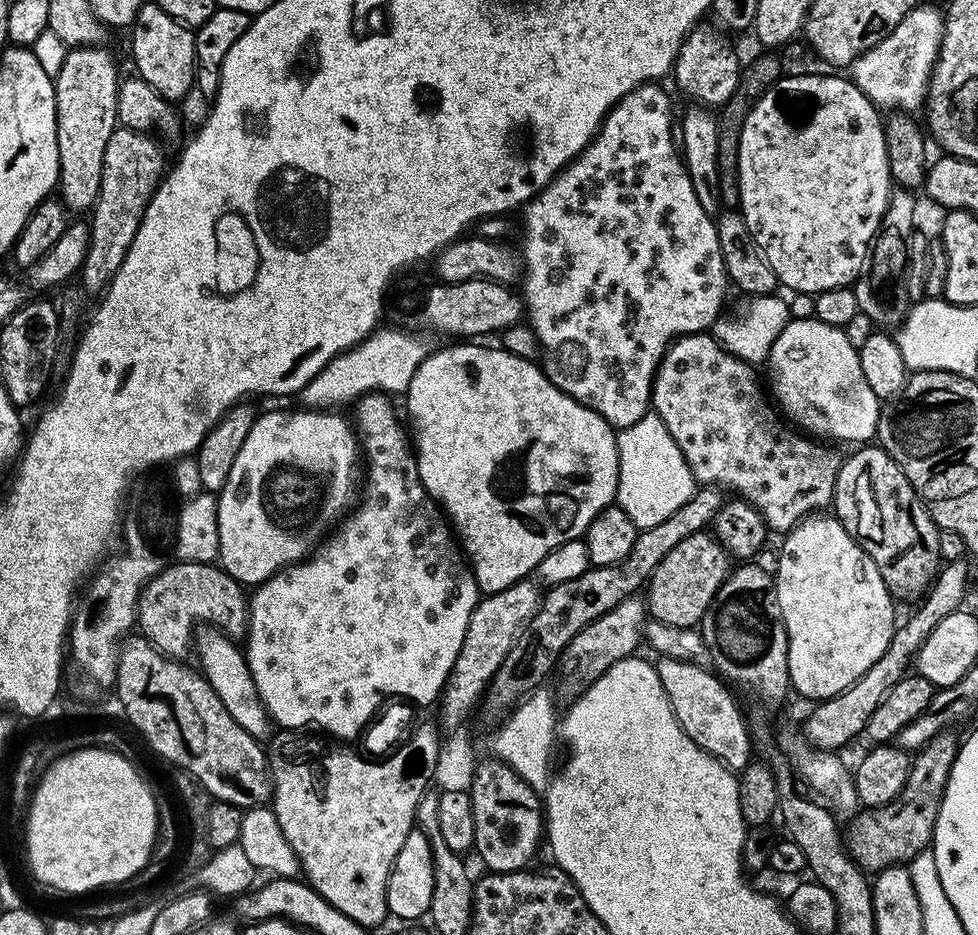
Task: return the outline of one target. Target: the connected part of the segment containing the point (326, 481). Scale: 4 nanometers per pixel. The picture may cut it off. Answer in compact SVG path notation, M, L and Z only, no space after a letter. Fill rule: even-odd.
M336 410L299 411L257 415L250 434L246 434L246 442L242 442L242 450L238 450L238 458L234 458L230 478L218 493L218 564L242 586L263 584L288 565L308 559L329 535L328 527L335 525L353 503L356 459L361 459L362 448L349 417L347 420L339 416Z

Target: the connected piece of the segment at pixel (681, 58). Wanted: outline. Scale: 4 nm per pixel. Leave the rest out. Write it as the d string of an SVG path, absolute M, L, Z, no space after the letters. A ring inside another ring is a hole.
M701 22L688 33L687 38L682 42L682 46L676 55L676 63L672 65L671 75L676 76L676 84L689 96L689 101L703 106L709 110L719 109L734 94L734 90L740 81L742 71L742 60L736 57L736 52L732 49L732 44L727 35L719 28L708 22Z

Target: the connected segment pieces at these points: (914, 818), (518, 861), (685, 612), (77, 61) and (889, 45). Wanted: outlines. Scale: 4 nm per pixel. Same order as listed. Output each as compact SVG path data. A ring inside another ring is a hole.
M953 731L940 732L930 742L924 744L919 752L915 753L908 775L906 786L901 790L898 798L886 806L878 808L864 808L851 817L849 828L846 828L846 847L852 855L854 863L865 874L877 874L886 867L905 865L912 861L921 851L931 845L933 830L936 827L937 812L940 809L940 799L944 788L948 784L950 770L959 752L959 739L955 738Z
M499 758L481 759L476 765L470 789L474 816L474 852L480 855L488 872L518 872L529 867L546 832L546 817L537 789L527 784L509 764Z
M707 531L690 534L690 538L678 542L678 546L674 546L674 550L670 550L670 554L658 562L648 579L647 615L658 622L666 622L669 626L696 628L729 571L730 555L714 535Z
M76 46L65 51L62 70L54 77L56 85L56 137L58 138L58 162L60 178L58 196L69 213L87 213L98 198L102 186L102 157L106 154L106 142L118 126L118 90L121 73L116 73L116 60L104 46Z
M915 7L902 18L890 35L878 46L866 50L852 65L850 79L857 84L880 110L900 109L909 114L915 108L923 109L928 94L928 79L940 53L944 33L944 16L936 8Z

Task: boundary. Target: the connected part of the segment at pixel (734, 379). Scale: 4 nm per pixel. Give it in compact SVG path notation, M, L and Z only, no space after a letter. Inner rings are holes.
M695 332L679 336L660 357L656 377L652 379L650 408L662 418L666 430L670 430L670 438L678 442L678 450L682 450L682 458L686 458L686 466L692 471L692 479L697 485L732 491L760 512L773 533L787 534L805 518L819 513L816 512L819 508L833 503L842 456L827 448L832 447L827 443L817 442L785 423L770 400L768 405L756 372L747 360L740 360L724 349L715 335Z

